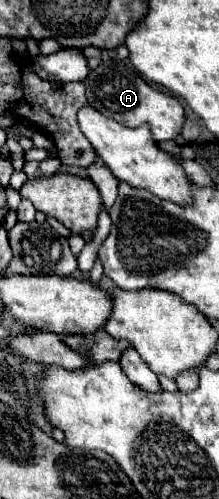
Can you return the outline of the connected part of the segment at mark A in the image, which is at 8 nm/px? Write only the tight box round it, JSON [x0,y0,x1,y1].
[83,60,185,142]

